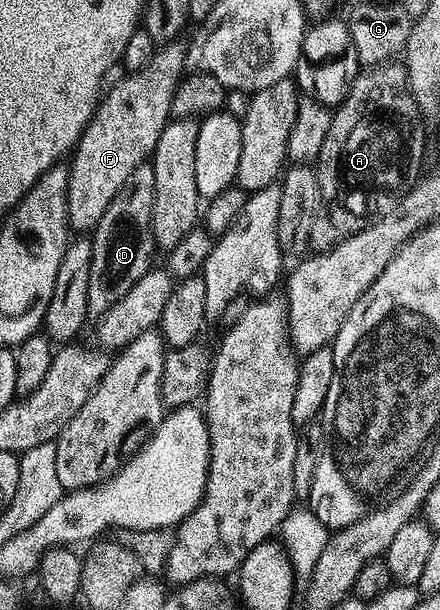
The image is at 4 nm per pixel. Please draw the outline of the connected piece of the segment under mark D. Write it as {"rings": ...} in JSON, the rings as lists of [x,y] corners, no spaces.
{"rings":[[[153,164],[136,167],[128,175],[128,183],[120,187],[116,199],[108,203],[108,211],[92,231],[92,271],[88,275],[88,311],[90,317],[104,316],[152,268],[150,256],[156,253],[152,223],[152,203],[156,191]]]}

